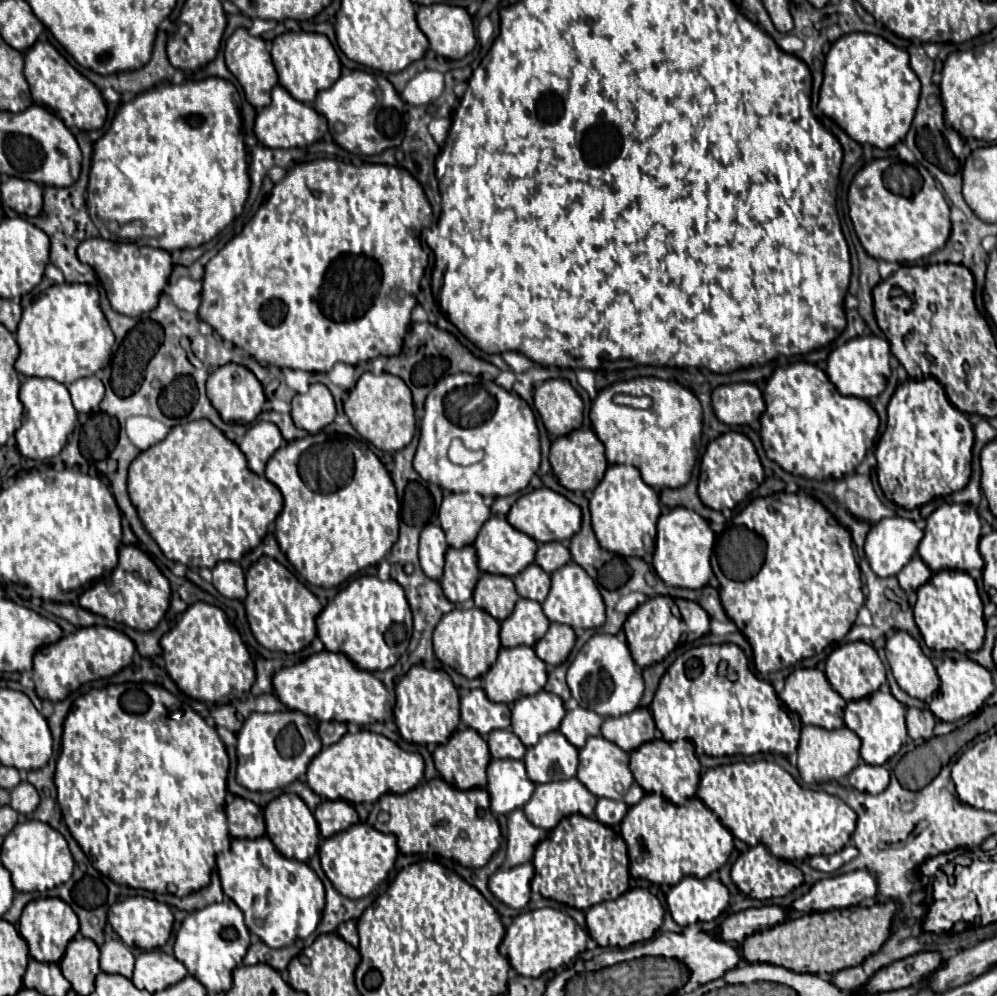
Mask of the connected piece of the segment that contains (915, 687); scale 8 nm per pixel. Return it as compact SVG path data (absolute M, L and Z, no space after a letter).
M896 631L886 641L886 659L900 689L908 695L926 701L938 691L940 679L932 661L906 631Z

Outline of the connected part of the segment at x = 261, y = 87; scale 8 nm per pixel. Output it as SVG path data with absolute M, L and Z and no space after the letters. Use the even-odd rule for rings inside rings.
M238 27L228 39L226 39L226 47L224 47L224 57L226 57L226 65L232 71L232 75L240 81L244 95L248 99L248 103L252 103L256 109L262 109L270 103L270 91L272 87L278 83L278 75L270 57L270 51L266 49L266 43L262 41L262 37L254 37L250 35L250 31L246 27Z

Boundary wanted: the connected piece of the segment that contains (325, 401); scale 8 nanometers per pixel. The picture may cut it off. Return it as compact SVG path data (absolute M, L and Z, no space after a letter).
M312 383L308 393L294 395L292 399L292 419L296 427L316 433L336 417L334 397L330 389L322 383Z

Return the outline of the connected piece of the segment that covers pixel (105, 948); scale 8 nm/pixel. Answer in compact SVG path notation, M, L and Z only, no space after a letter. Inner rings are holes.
M110 939L100 947L100 969L104 973L118 973L124 977L132 977L134 955L122 941Z

